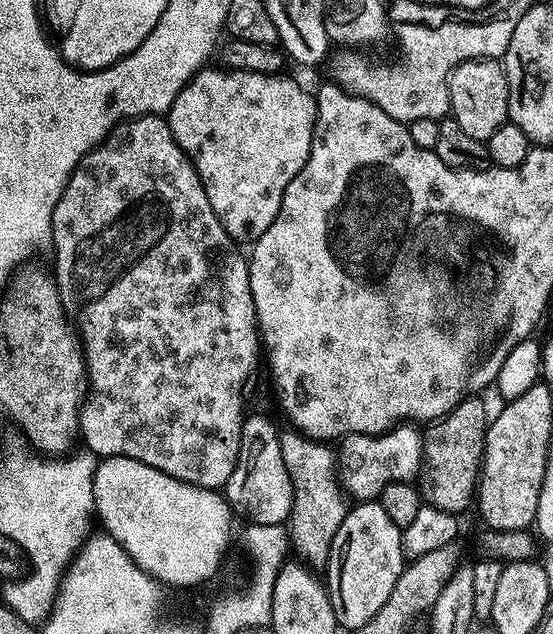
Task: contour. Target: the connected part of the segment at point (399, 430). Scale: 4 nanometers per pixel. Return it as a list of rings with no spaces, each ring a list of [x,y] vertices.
[[[398,425],[379,435],[345,436],[339,447],[339,463],[343,468],[343,485],[354,500],[376,500],[387,485],[407,483],[422,474],[425,444],[422,432],[413,427],[416,426]]]

